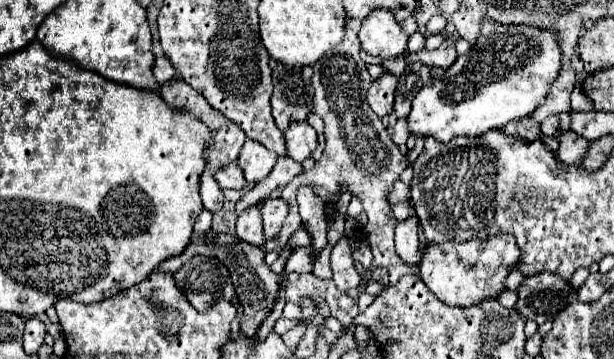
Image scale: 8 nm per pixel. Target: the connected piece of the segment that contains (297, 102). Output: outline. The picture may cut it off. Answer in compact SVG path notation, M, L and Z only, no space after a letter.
M278 66L272 70L274 94L272 94L272 116L276 126L284 132L290 122L306 122L314 110L314 90L310 80L304 80L302 68Z

